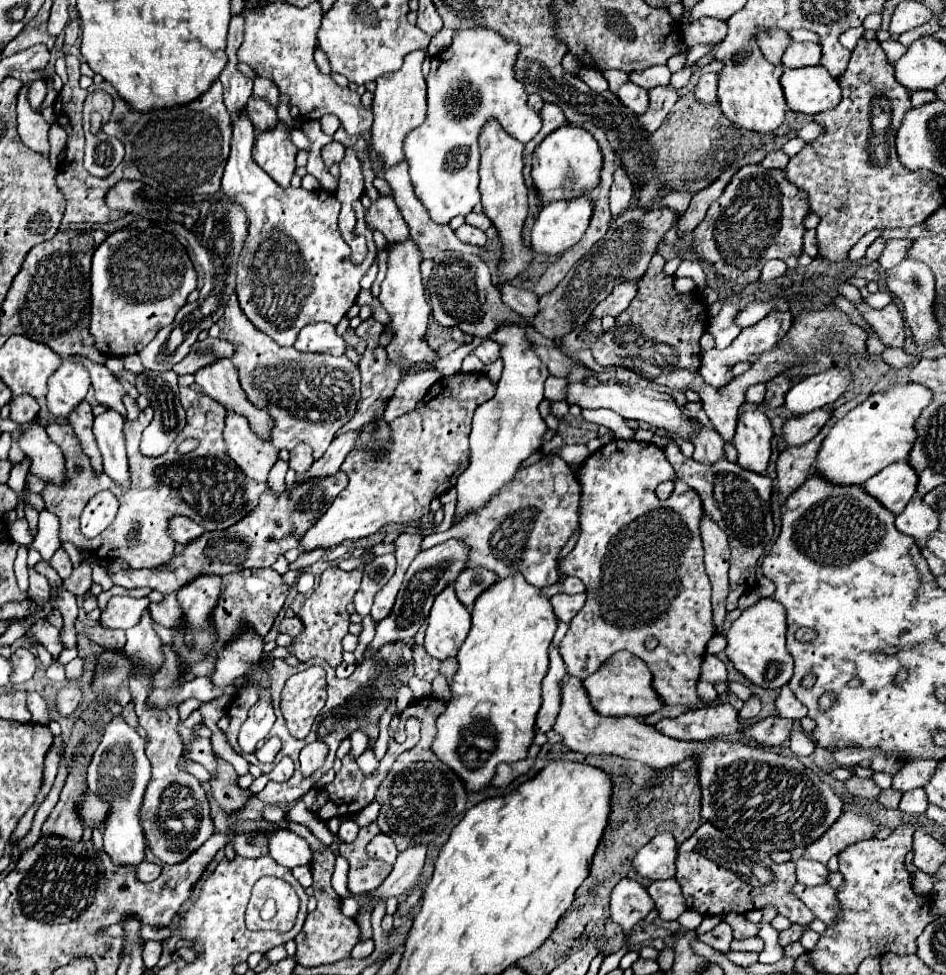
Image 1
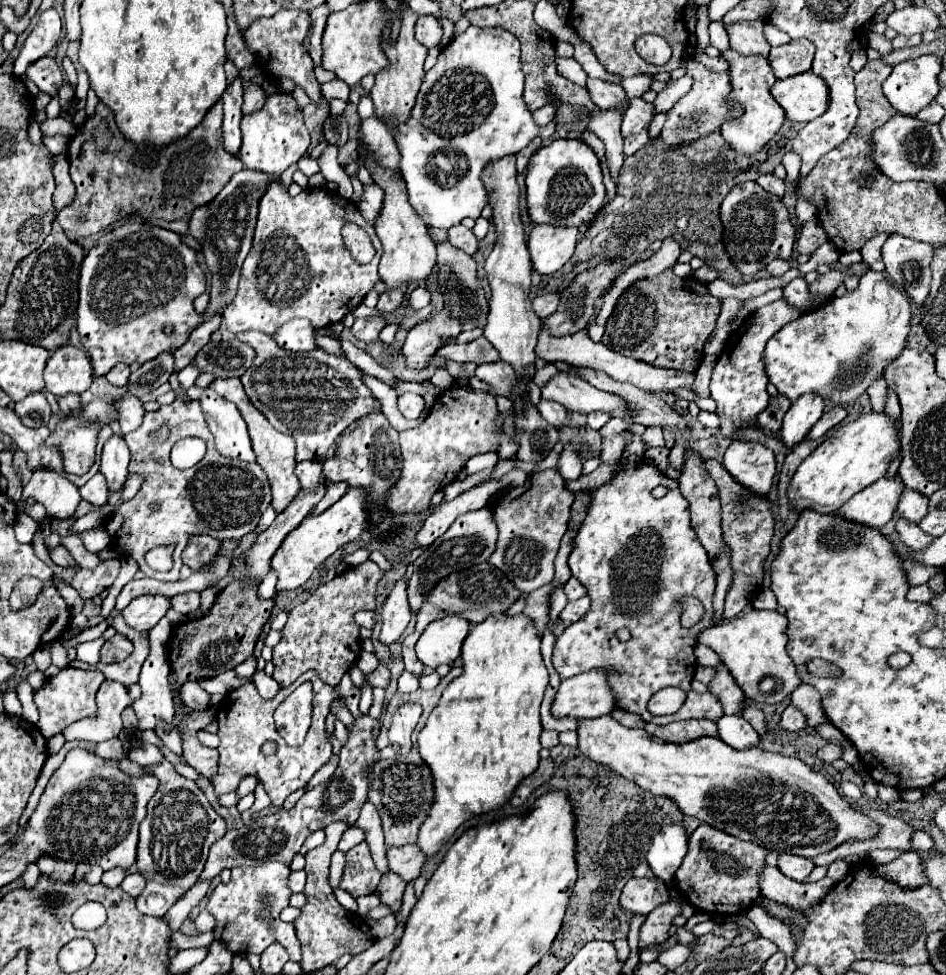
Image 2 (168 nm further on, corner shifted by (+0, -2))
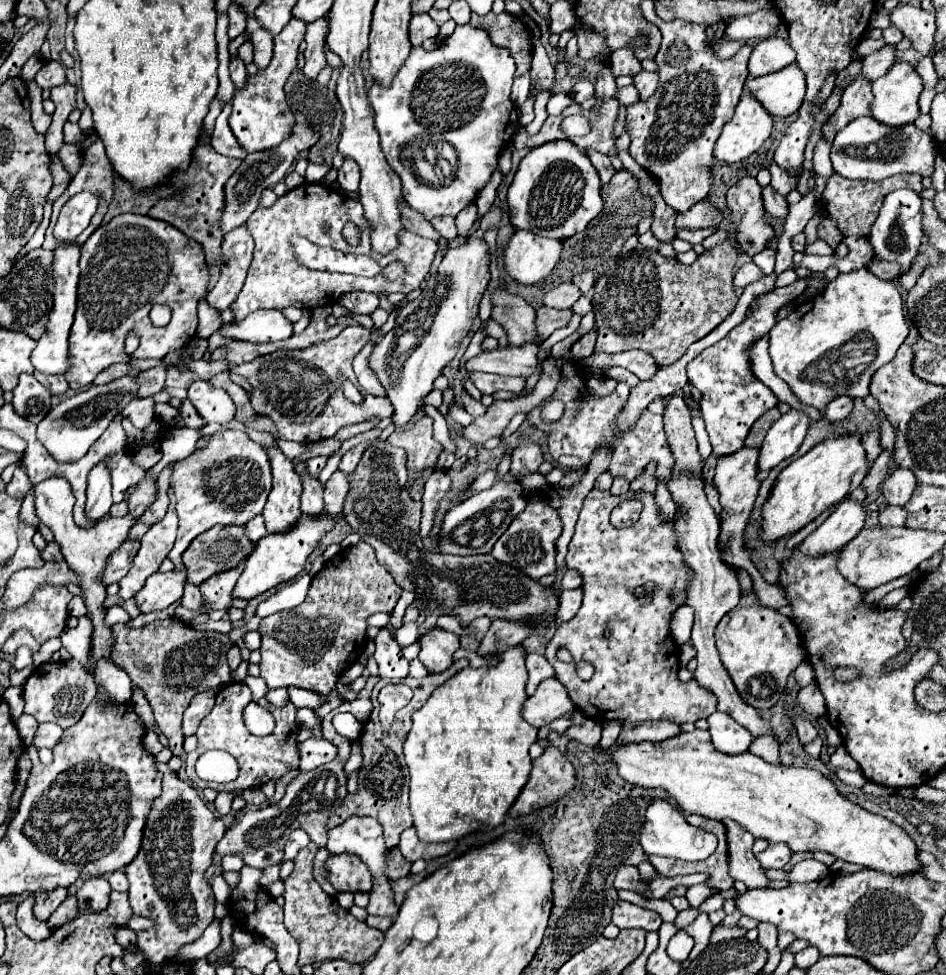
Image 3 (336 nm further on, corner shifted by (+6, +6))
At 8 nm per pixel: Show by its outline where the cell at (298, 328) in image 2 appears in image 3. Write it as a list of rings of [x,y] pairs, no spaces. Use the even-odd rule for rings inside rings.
[[[260,309],[250,313],[242,321],[222,325],[220,335],[224,339],[250,341],[250,343],[282,341],[288,339],[288,335],[292,335],[292,323],[278,309]]]

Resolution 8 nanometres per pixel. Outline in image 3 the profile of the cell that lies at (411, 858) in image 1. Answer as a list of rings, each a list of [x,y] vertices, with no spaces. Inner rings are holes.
[[[516,645],[516,647],[510,647],[506,653],[500,655],[500,663],[496,667],[484,667],[484,669],[462,669],[460,673],[456,673],[450,681],[446,681],[442,687],[438,687],[432,697],[426,701],[426,705],[422,709],[418,709],[414,715],[412,715],[412,729],[408,733],[408,739],[404,743],[404,757],[406,757],[406,765],[408,765],[408,771],[410,771],[410,811],[414,815],[414,827],[418,831],[418,837],[424,841],[424,843],[440,843],[440,841],[454,841],[454,839],[460,839],[460,837],[466,837],[470,833],[476,833],[478,829],[480,831],[488,831],[488,829],[494,829],[498,827],[502,821],[504,821],[504,815],[508,813],[510,805],[516,801],[516,797],[520,795],[522,787],[526,785],[528,777],[530,777],[530,767],[532,767],[532,759],[528,755],[528,747],[532,743],[536,743],[536,733],[538,729],[532,729],[530,723],[526,723],[520,715],[520,709],[526,701],[526,693],[524,693],[524,687],[526,687],[526,679],[528,679],[528,673],[526,673],[526,665],[524,665],[524,655],[526,651]]]

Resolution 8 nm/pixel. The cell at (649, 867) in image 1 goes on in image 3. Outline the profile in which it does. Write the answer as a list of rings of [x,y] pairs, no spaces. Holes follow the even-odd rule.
[[[656,799],[648,805],[646,809],[646,823],[640,831],[640,845],[648,855],[660,855],[660,857],[672,857],[672,859],[682,859],[682,861],[704,861],[708,859],[714,849],[716,849],[716,839],[714,835],[692,827],[680,809],[670,805],[664,799]]]

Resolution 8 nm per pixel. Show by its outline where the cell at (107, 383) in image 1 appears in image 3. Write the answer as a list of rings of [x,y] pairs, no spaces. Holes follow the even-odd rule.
[[[132,399],[124,411],[122,411],[122,417],[128,417],[132,421],[132,425],[136,429],[146,429],[150,423],[152,423],[152,417],[154,417],[154,399]]]

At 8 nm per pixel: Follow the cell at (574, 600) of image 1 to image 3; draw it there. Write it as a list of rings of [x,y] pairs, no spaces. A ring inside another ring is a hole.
[[[582,589],[562,591],[562,593],[560,593],[560,607],[558,607],[556,621],[558,621],[558,623],[570,621],[570,619],[578,613],[580,605],[582,605]]]

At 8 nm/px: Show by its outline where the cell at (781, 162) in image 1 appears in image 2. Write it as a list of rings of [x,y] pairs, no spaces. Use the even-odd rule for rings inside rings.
[[[762,173],[762,175],[758,177],[758,183],[760,183],[766,191],[770,191],[770,193],[774,193],[774,195],[778,195],[778,197],[784,195],[784,179],[776,177],[774,173]]]

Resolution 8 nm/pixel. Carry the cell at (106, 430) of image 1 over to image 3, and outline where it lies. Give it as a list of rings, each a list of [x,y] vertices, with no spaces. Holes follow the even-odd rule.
[[[100,463],[90,471],[86,495],[88,495],[84,507],[86,519],[88,521],[102,519],[112,505],[112,487],[110,487],[110,475],[106,463]]]

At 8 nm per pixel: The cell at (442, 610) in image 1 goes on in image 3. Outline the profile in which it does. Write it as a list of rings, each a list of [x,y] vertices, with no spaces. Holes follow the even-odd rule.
[[[432,629],[428,635],[422,637],[422,651],[418,657],[428,669],[428,673],[442,673],[454,663],[454,653],[458,647],[458,635]]]

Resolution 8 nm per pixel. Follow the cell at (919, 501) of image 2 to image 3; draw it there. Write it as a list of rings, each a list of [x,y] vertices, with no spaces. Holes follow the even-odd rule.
[[[898,467],[884,479],[880,491],[890,505],[904,505],[914,489],[916,489],[916,477],[912,475],[912,471]]]

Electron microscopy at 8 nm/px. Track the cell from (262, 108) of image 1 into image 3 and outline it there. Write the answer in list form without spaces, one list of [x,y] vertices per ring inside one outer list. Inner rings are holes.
[[[230,57],[230,77],[234,81],[234,85],[242,87],[244,77],[248,77],[246,69],[244,69],[244,61],[240,57]]]

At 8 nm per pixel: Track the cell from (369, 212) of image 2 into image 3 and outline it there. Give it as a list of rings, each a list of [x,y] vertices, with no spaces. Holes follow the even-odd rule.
[[[344,157],[344,165],[338,169],[338,185],[342,187],[342,191],[350,193],[350,191],[358,191],[358,183],[360,183],[360,167],[356,161],[352,161],[350,157]]]

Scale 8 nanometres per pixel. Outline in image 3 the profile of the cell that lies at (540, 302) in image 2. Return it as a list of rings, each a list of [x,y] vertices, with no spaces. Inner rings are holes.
[[[562,283],[562,285],[554,287],[550,293],[546,293],[544,305],[554,307],[554,309],[570,309],[578,301],[580,295],[582,293],[574,283]]]

